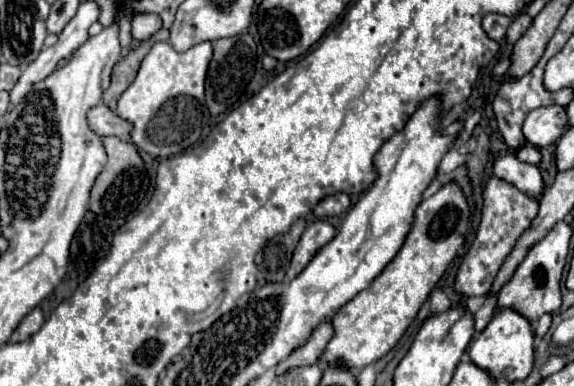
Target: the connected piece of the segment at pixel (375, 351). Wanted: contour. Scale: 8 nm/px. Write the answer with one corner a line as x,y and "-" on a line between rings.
457,181
445,183
437,193
423,199
415,211
415,223
395,259
367,289
357,293
331,317
335,337
329,341
321,361
343,361
349,367
361,367
381,359
401,339
421,305
427,301
431,289
455,259
463,245
469,215
471,207

